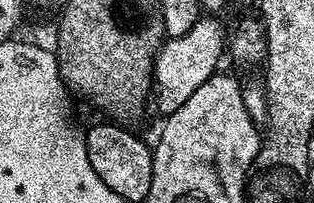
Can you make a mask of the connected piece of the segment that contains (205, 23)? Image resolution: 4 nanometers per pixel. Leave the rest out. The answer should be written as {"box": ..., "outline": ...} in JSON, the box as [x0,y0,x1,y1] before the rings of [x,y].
{"box":[153,18,229,117],"outline":[[[198,18],[184,36],[168,38],[159,48],[159,54],[155,56],[153,95],[159,98],[160,116],[166,117],[181,109],[181,105],[185,105],[185,101],[189,101],[189,97],[193,97],[193,93],[197,93],[197,89],[220,70],[219,58],[225,55],[229,35],[215,19],[218,18]]]}

